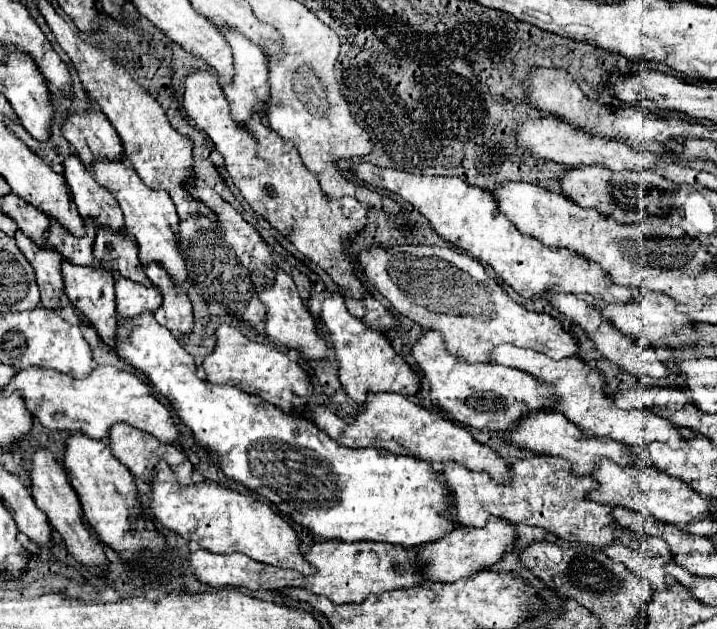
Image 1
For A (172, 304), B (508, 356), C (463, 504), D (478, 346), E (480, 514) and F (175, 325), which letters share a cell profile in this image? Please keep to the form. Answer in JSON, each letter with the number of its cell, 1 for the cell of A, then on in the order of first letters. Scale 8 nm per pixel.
{"A":1,"B":2,"C":3,"D":4,"E":3,"F":1}

